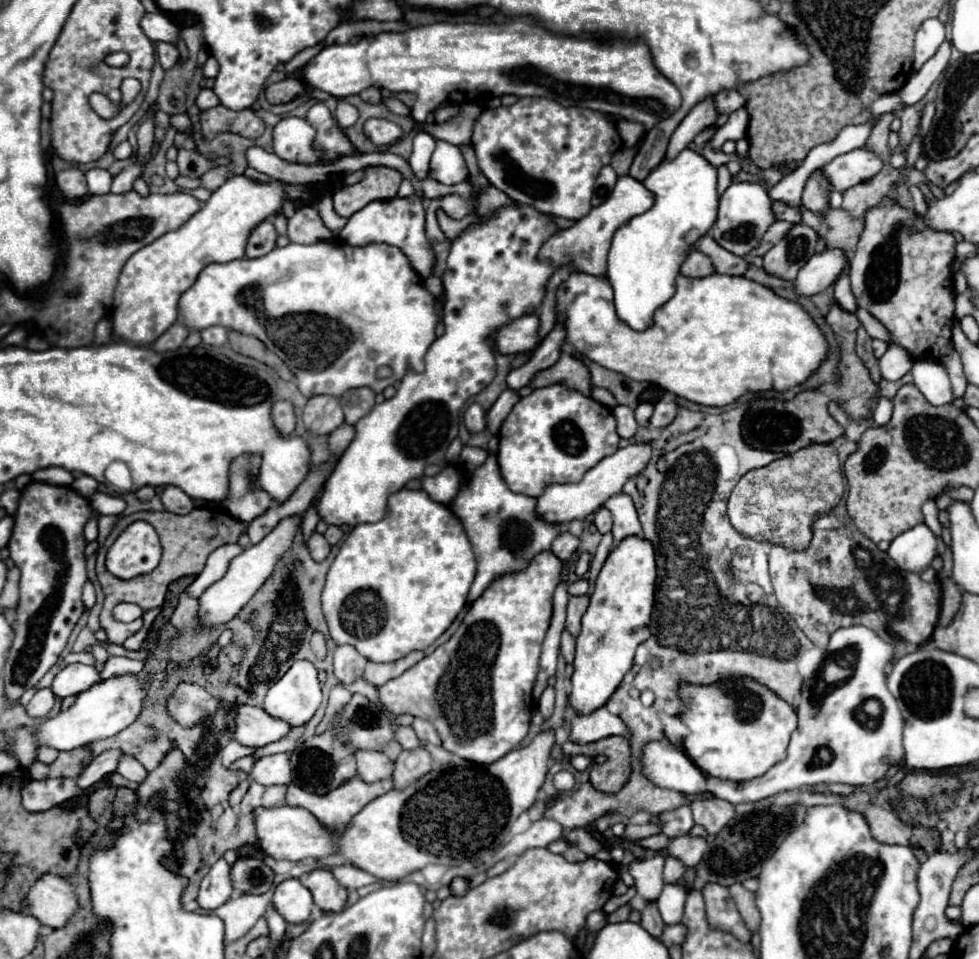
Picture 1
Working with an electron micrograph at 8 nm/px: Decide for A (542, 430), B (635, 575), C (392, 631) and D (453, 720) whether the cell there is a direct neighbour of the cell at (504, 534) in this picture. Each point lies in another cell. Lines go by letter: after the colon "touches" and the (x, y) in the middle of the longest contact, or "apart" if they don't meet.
A: touches (507, 484)
B: apart
C: touches (471, 547)
D: touches (510, 573)

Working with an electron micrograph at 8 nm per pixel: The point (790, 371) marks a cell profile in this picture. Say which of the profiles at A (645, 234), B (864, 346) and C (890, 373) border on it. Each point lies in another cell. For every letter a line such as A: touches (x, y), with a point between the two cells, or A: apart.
A: touches (654, 311)
B: apart
C: apart

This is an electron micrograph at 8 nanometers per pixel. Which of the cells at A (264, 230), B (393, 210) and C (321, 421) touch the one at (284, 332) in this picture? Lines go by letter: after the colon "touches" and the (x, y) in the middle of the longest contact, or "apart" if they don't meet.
A: touches (260, 256)
B: touches (388, 244)
C: touches (324, 394)

